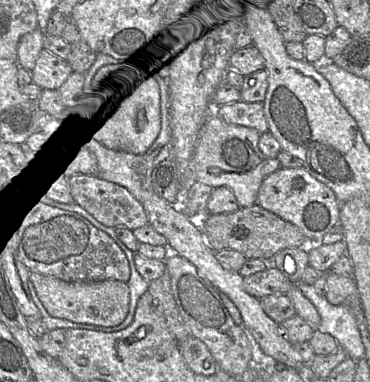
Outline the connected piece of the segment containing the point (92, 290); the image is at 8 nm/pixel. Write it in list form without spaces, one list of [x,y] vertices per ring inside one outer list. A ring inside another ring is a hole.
[[[30,272],[29,281],[34,285],[46,310],[53,317],[67,319],[75,323],[117,326],[125,320],[129,311],[129,287],[126,282],[120,280],[67,282],[55,277]]]

